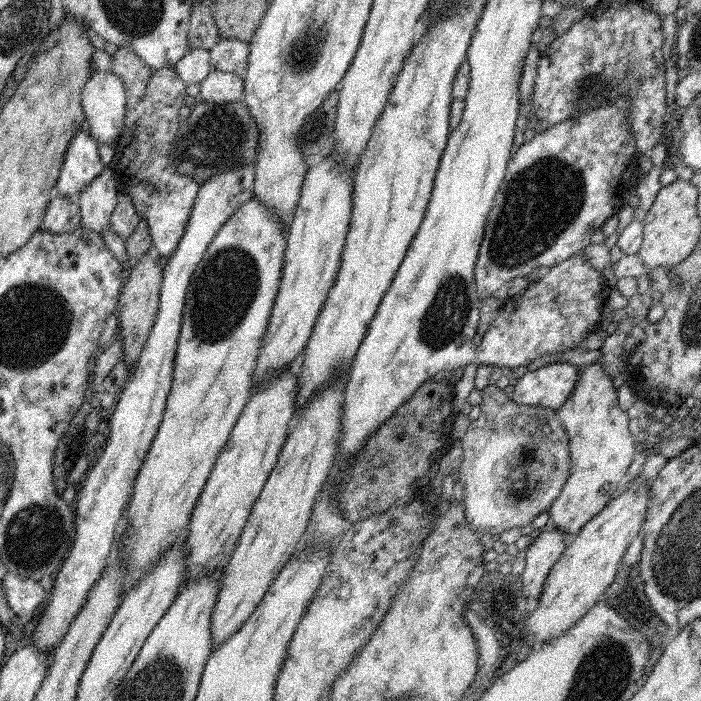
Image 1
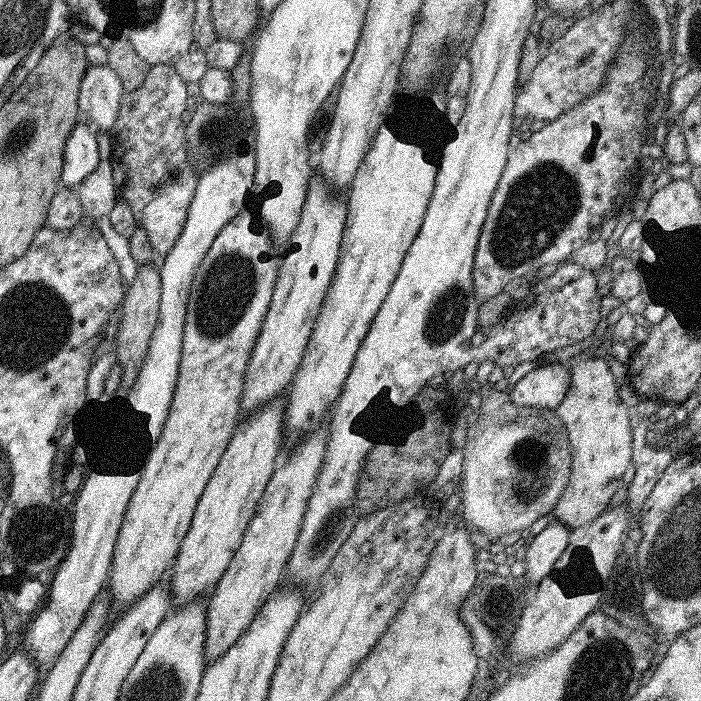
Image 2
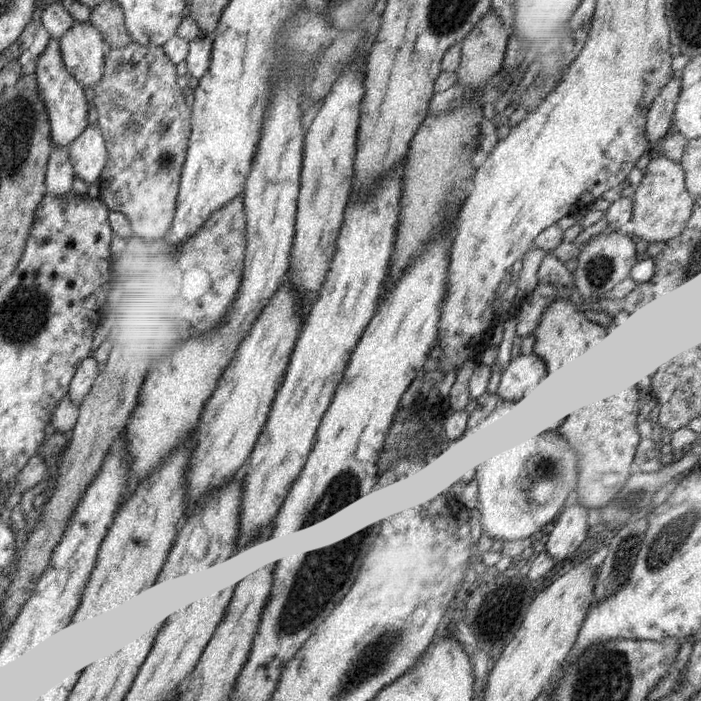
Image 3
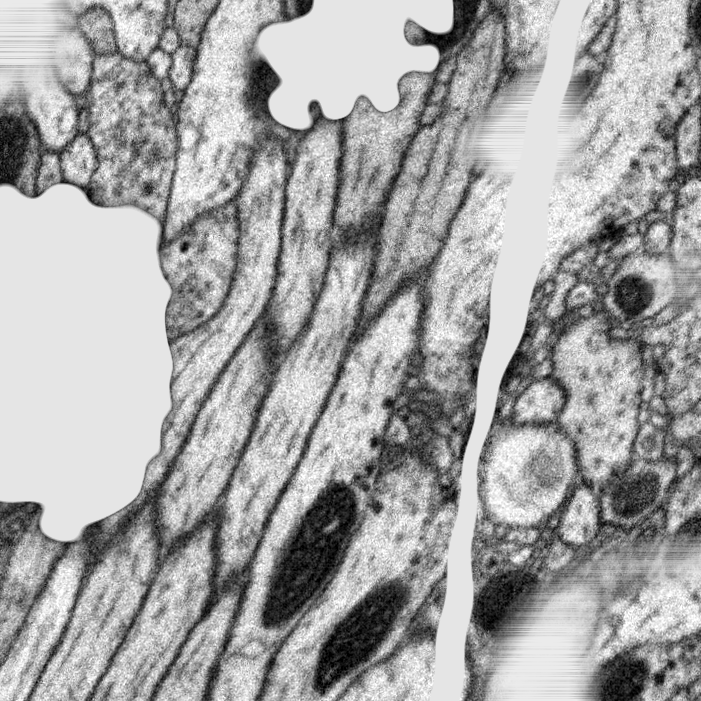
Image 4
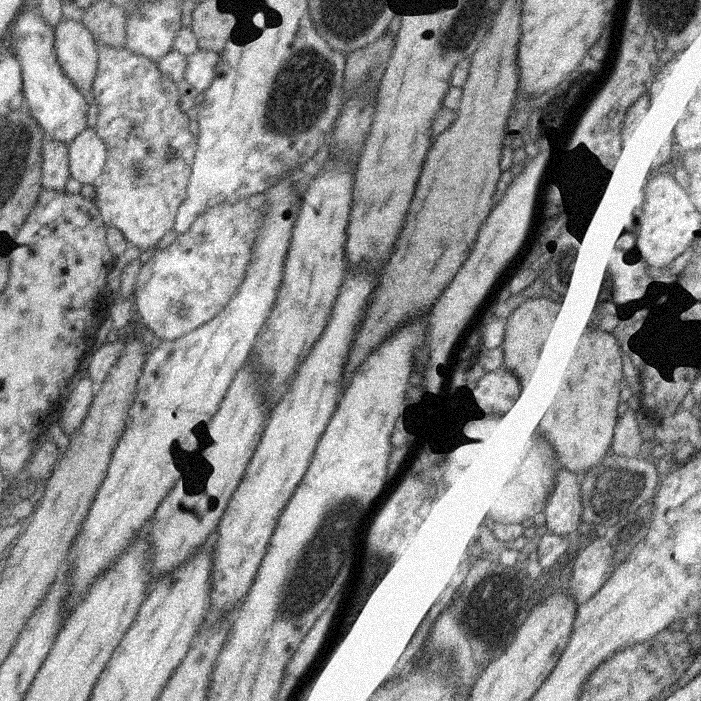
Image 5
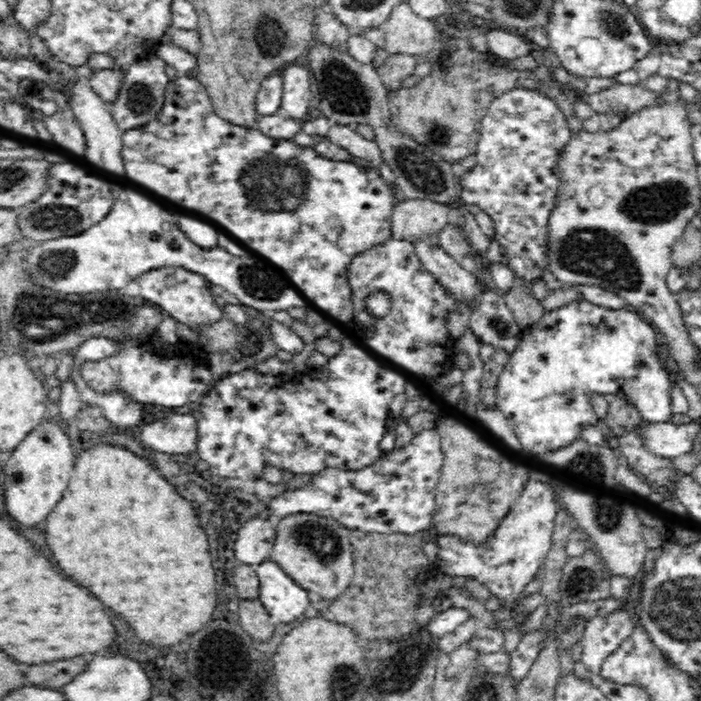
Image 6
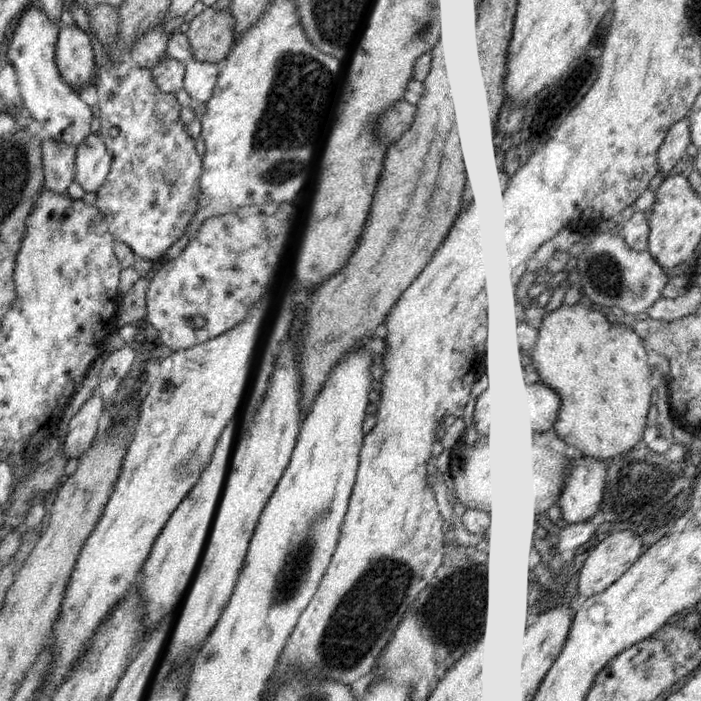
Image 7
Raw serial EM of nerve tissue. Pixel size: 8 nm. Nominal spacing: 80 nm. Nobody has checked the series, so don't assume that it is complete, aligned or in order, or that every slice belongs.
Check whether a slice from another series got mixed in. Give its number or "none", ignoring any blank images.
6

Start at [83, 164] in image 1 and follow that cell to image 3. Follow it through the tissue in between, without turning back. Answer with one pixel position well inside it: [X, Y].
[65, 99]

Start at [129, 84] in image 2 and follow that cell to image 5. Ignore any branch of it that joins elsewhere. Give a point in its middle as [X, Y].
[106, 20]

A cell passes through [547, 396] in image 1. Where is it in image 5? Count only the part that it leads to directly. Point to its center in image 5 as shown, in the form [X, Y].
[496, 394]

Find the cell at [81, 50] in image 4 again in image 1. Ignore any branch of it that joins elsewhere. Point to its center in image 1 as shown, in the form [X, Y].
[104, 95]

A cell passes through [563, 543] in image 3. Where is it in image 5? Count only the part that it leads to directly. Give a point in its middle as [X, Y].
[564, 514]

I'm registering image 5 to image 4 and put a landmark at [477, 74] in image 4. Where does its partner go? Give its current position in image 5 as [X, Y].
[495, 79]

